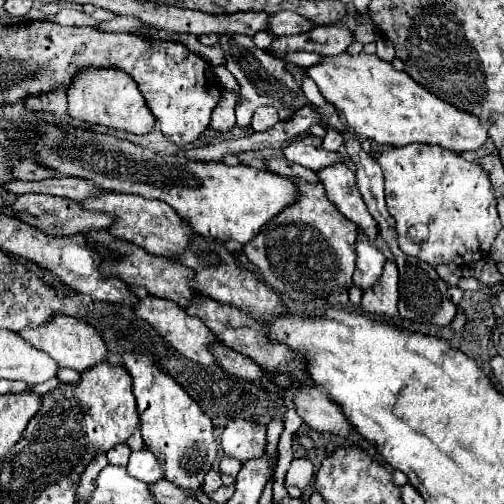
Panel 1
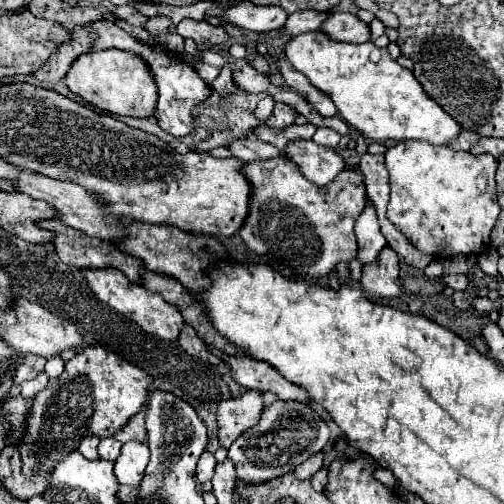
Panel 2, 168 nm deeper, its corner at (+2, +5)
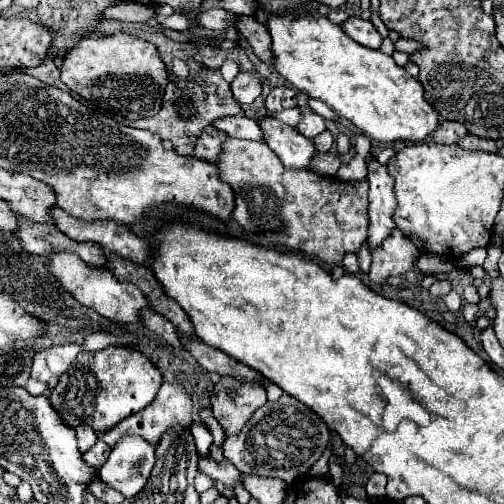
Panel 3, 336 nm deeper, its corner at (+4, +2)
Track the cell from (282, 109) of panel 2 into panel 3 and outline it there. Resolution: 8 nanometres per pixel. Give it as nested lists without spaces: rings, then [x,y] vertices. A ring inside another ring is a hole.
[[[275,87],[269,95],[267,95],[267,115],[271,117],[277,111],[283,109],[291,109],[297,107],[297,91],[291,87]]]

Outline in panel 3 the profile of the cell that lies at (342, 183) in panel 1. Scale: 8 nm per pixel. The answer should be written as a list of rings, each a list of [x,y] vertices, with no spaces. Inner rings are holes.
[[[263,117],[259,127],[263,129],[265,143],[279,155],[285,167],[289,169],[309,169],[311,157],[315,155],[315,147],[311,139],[297,133],[293,127],[273,119]]]

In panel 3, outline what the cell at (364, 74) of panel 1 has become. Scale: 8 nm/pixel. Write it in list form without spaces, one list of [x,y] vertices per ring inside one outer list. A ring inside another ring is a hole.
[[[271,15],[267,19],[267,31],[273,41],[273,67],[275,71],[295,89],[307,91],[311,97],[325,101],[331,105],[341,117],[351,121],[361,133],[371,137],[373,141],[389,143],[389,141],[423,141],[431,135],[439,125],[439,115],[425,101],[423,87],[417,79],[413,79],[405,67],[399,67],[393,57],[381,53],[379,49],[369,49],[353,41],[339,25],[331,23],[327,17],[297,17],[291,19],[287,15]]]

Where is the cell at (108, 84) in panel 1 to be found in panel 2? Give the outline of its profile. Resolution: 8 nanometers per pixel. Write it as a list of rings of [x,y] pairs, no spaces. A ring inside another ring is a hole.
[[[113,48],[93,54],[81,54],[71,64],[65,76],[65,84],[73,94],[77,94],[87,104],[115,116],[149,118],[157,102],[157,88],[145,62],[141,62],[141,58],[131,52],[113,50]]]

